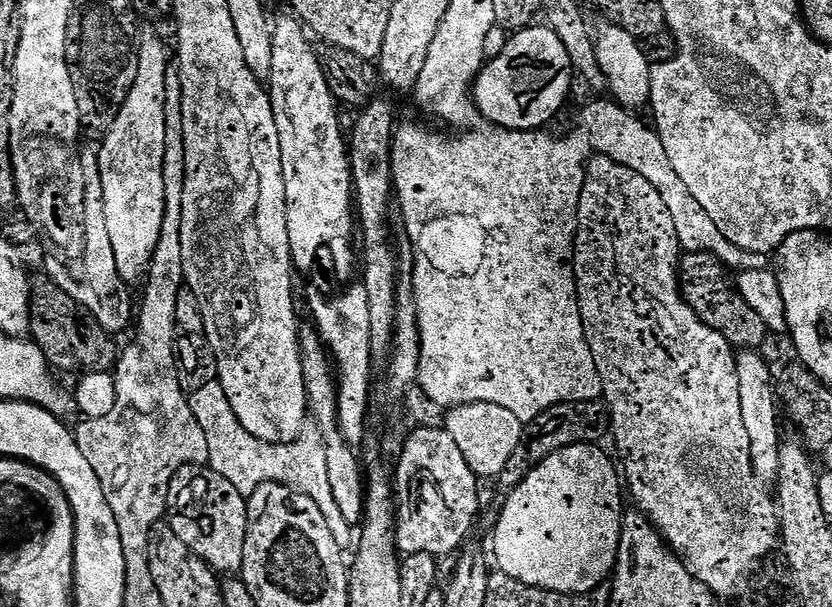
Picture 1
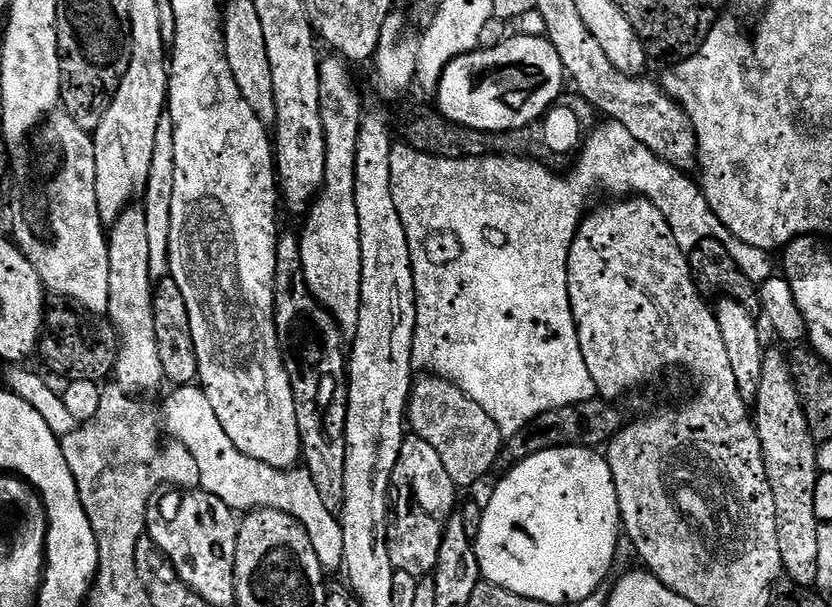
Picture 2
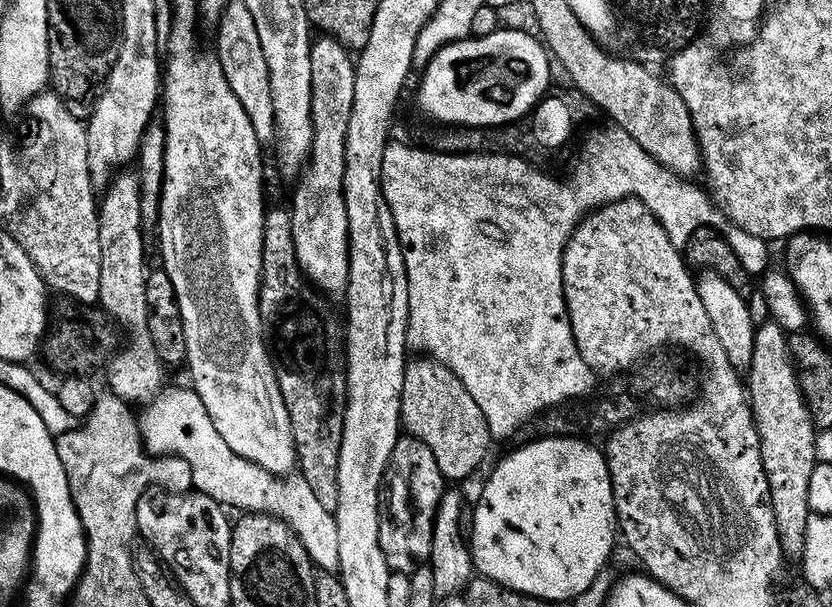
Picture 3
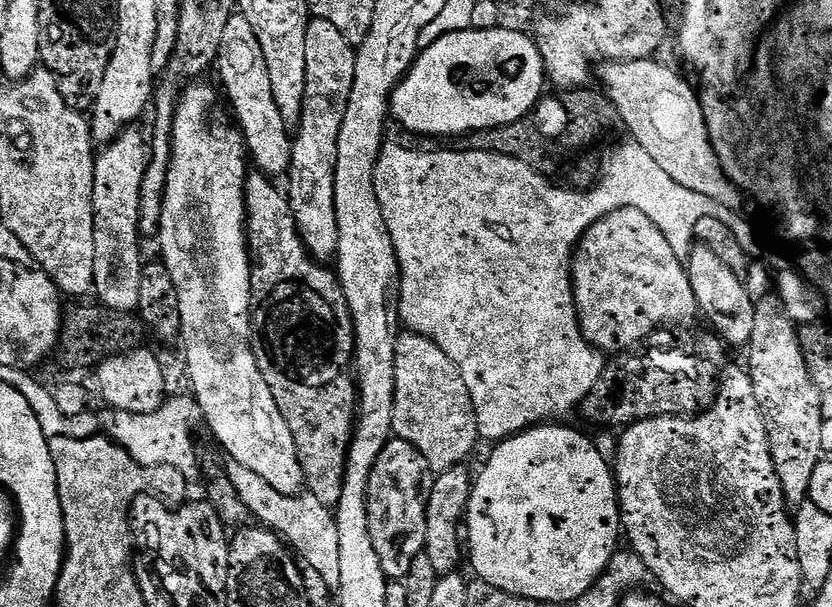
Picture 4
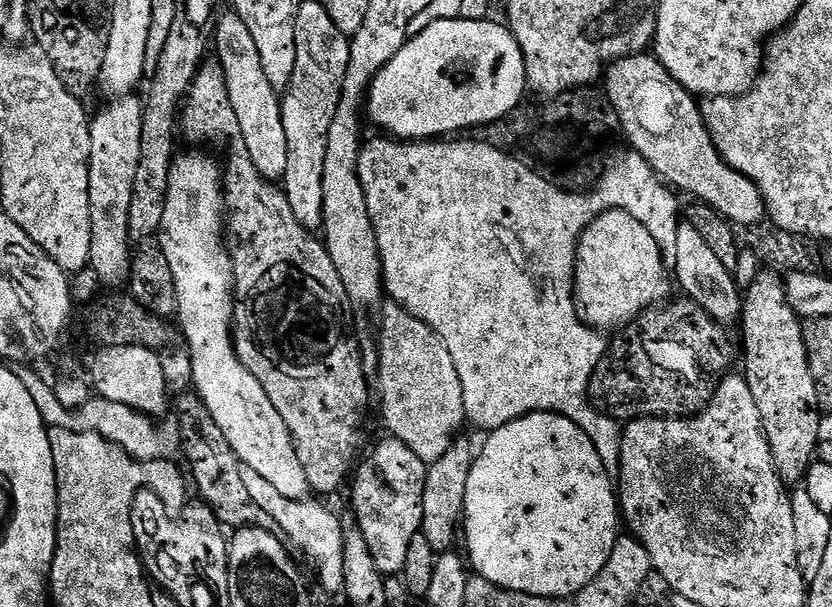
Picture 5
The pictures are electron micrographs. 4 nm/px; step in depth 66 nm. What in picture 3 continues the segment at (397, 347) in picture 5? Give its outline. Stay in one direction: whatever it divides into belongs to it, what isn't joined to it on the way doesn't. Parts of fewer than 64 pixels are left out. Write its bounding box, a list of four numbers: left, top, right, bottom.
[400,358,494,481]

